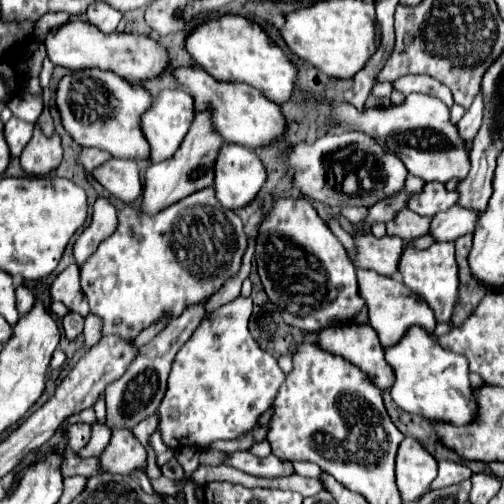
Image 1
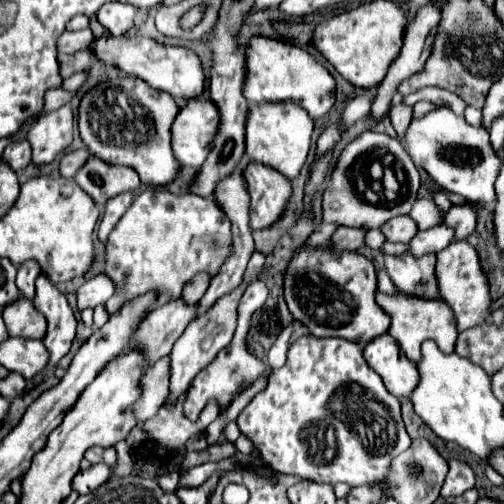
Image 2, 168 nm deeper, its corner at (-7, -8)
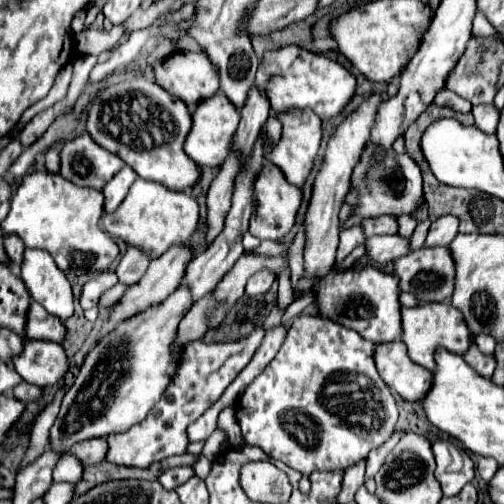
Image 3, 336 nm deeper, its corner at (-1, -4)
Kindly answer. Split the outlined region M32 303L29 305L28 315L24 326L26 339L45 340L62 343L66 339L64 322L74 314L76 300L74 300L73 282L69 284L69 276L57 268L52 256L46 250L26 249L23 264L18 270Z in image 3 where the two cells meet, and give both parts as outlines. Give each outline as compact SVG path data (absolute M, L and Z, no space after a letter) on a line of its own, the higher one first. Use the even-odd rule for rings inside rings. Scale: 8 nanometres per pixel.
M26 249L23 255L23 264L18 270L32 301L41 304L48 314L57 316L63 323L74 314L76 300L74 300L73 282L69 284L69 276L57 268L52 256L46 250Z
M38 302L30 303L24 326L26 339L62 343L66 339L66 331L63 321L57 316L48 314Z

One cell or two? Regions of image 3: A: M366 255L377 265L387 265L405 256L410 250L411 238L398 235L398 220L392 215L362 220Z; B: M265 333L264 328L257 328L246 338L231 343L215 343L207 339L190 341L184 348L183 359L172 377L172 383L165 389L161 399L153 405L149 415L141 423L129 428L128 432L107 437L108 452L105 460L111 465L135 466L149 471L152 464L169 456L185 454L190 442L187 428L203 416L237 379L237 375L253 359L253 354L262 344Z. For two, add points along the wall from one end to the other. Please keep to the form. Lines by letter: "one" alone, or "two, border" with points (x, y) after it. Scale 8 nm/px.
A: two, border (397, 234), (377, 234), (366, 237)
B: one

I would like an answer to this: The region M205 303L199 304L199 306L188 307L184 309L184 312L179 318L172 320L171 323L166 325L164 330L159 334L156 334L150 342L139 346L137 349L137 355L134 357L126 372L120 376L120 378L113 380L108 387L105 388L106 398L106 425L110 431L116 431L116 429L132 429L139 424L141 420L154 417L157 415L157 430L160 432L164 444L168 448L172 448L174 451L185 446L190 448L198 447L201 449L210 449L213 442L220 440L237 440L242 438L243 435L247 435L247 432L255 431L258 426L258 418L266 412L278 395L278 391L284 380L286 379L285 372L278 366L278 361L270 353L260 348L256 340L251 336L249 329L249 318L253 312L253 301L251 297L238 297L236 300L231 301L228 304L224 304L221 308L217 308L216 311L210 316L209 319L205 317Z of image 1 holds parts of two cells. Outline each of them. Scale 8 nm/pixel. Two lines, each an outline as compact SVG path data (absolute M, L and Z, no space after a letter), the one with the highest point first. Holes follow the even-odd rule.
M238 297L224 304L199 324L176 354L167 378L167 389L157 411L157 430L168 448L174 451L185 446L210 449L218 440L237 440L247 432L255 431L258 418L272 407L286 375L278 366L277 359L260 348L251 336L249 318L252 312L251 297Z
M201 303L199 306L184 309L179 318L172 320L150 342L139 346L137 355L126 368L126 372L108 384L104 392L106 398L105 426L110 431L116 431L116 429L130 429L132 431L141 420L157 415L165 395L165 389L167 389L167 378L175 356L184 343L189 340L189 336L192 336L194 330L204 321L204 306L205 303Z

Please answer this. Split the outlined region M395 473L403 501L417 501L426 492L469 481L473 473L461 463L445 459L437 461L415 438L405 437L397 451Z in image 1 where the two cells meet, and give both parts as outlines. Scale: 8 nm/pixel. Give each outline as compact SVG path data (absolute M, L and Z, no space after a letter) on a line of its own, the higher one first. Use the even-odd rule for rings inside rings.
M405 437L397 451L395 473L403 501L417 501L437 475L437 460L415 438Z
M445 459L437 461L437 475L430 484L429 491L469 481L473 473L461 463Z

